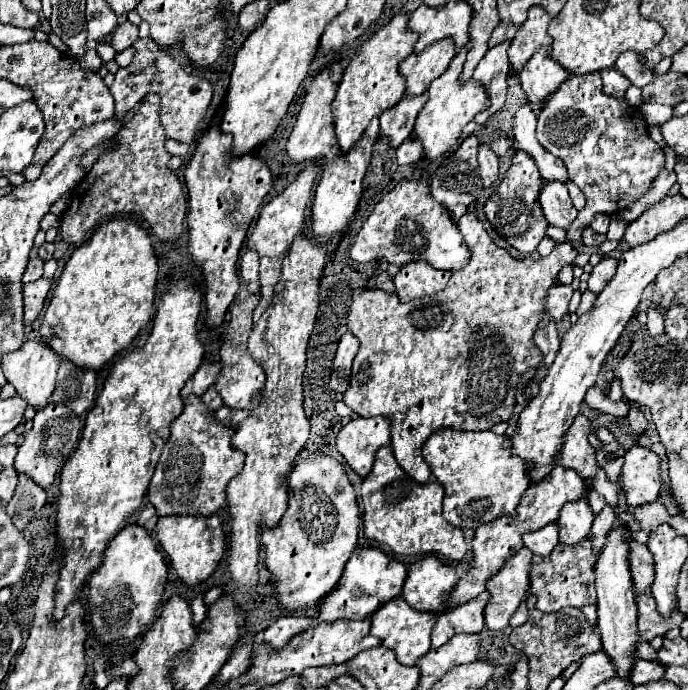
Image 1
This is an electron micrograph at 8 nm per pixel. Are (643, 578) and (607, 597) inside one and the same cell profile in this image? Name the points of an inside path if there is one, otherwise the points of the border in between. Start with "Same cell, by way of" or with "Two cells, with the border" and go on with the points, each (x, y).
Two cells, with the border (630, 536), (628, 538), (628, 564), (630, 565), (630, 572), (632, 573), (632, 580), (634, 581), (635, 592)

